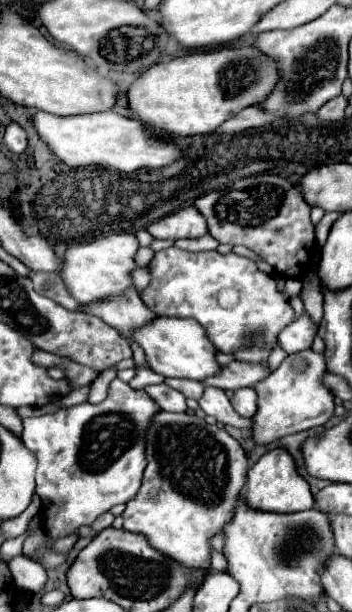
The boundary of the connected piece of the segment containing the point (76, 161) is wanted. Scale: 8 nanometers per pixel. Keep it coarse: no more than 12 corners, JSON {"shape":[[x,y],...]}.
{"shape":[[113,111],[33,127],[69,167],[155,169],[179,157],[143,123]]}

